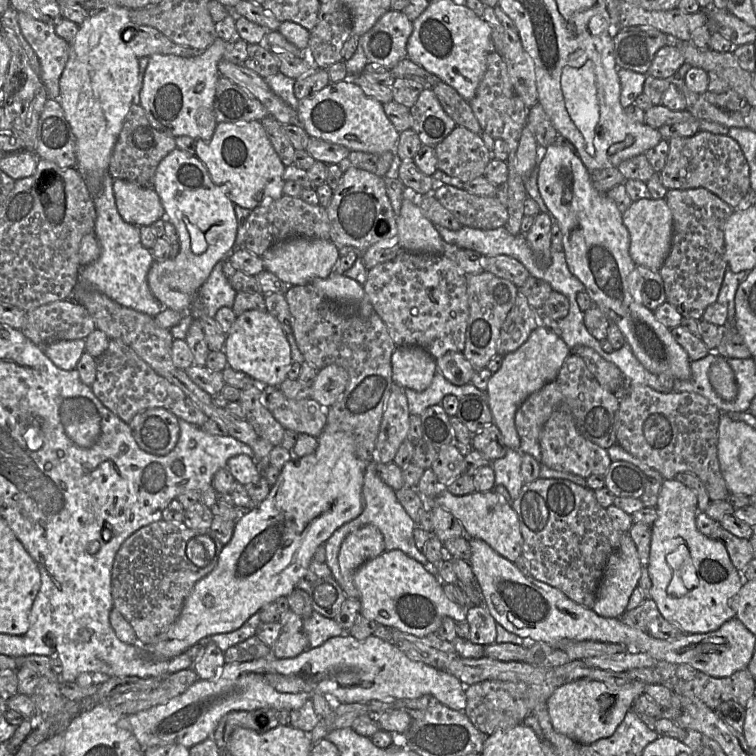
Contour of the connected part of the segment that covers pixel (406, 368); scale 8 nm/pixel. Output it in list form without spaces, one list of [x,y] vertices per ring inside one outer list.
[[[397,346],[391,365],[394,383],[414,391],[427,389],[437,372],[436,359],[419,347]]]

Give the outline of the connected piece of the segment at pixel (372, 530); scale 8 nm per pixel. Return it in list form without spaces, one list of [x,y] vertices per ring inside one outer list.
[[[373,525],[362,526],[343,540],[338,556],[341,577],[337,582],[347,598],[359,598],[354,584],[356,570],[385,551],[383,535]]]

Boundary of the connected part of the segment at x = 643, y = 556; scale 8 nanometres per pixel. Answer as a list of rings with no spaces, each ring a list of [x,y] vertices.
[[[655,507],[643,508],[631,514],[633,525],[627,532],[633,540],[642,567],[647,567],[649,562],[652,524],[657,518]]]

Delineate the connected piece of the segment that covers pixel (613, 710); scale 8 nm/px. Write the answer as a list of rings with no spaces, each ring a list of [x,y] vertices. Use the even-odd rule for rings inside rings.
[[[575,680],[559,686],[546,702],[553,728],[582,744],[610,737],[639,696],[644,694],[646,684],[631,682],[616,686],[594,680]]]

